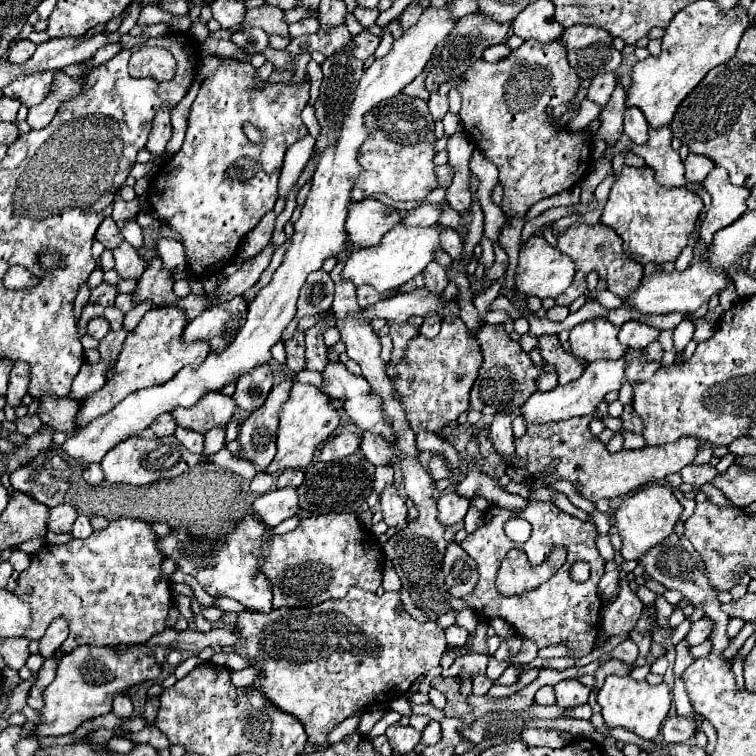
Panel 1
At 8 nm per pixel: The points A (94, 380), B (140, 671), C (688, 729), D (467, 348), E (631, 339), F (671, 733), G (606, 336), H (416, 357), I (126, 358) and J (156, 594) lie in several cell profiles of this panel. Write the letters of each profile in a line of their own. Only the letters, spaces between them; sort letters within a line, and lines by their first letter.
A
B
C F
D H
E
G
I
J

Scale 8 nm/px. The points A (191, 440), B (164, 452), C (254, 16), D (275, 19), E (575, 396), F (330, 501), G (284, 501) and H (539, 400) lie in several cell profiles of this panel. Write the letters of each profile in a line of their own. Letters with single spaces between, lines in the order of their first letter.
A
B
C D
E H
F
G

